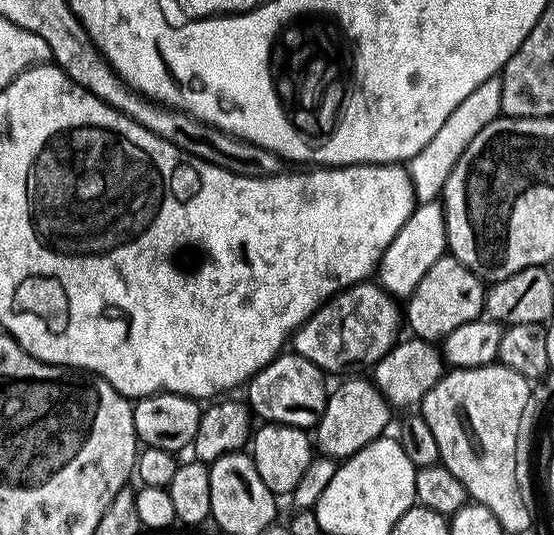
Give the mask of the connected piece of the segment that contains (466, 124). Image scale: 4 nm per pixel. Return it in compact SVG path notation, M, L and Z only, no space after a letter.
M499 78L482 81L482 85L478 85L478 89L474 89L474 93L470 93L470 97L466 97L466 101L462 101L462 105L454 109L454 113L450 113L446 125L442 125L442 129L434 133L426 149L422 149L422 153L407 160L408 176L414 187L417 203L434 203L441 198L442 188L450 169L454 169L458 157L462 157L466 145L470 145L470 141L474 141L474 137L478 137L478 133L482 133L482 129L486 129L490 121L501 118L501 105L502 85Z

